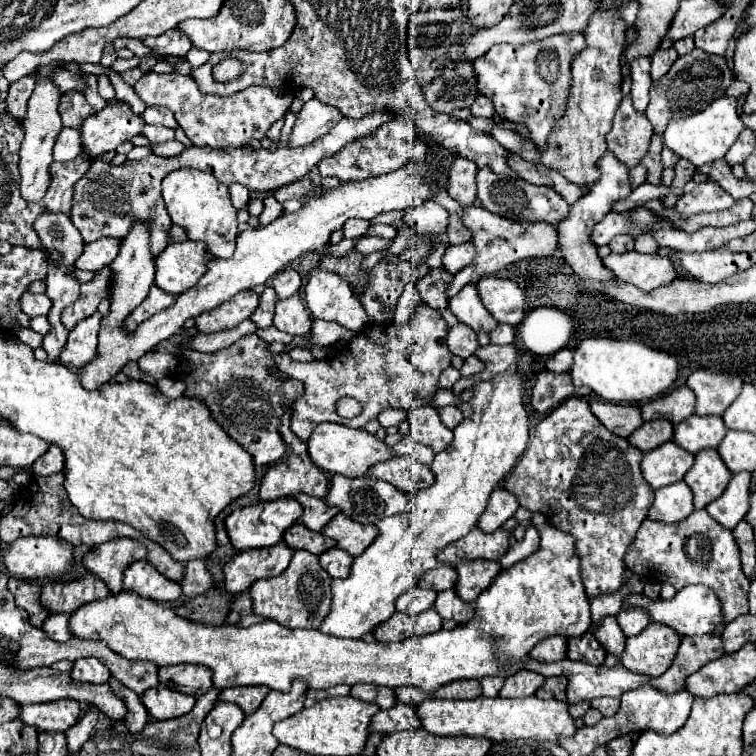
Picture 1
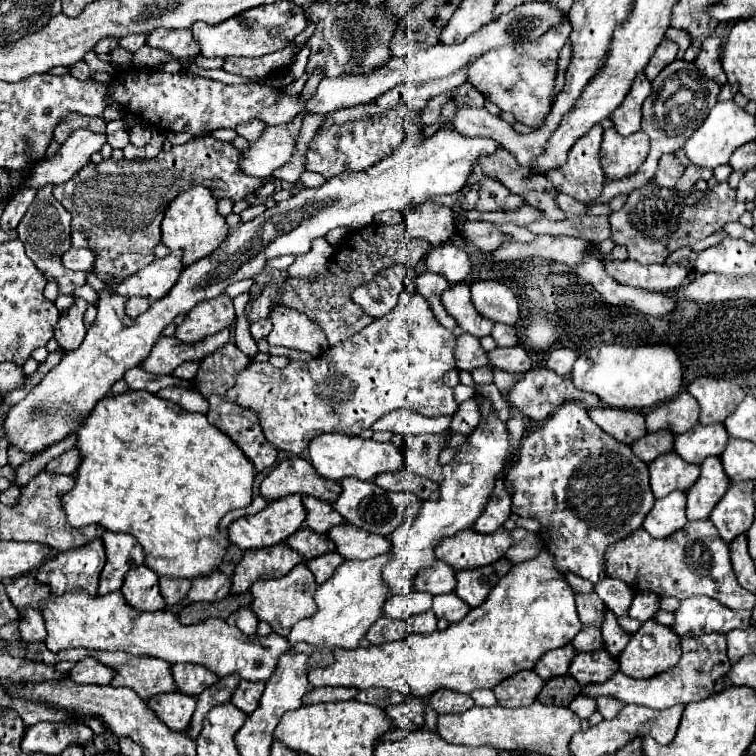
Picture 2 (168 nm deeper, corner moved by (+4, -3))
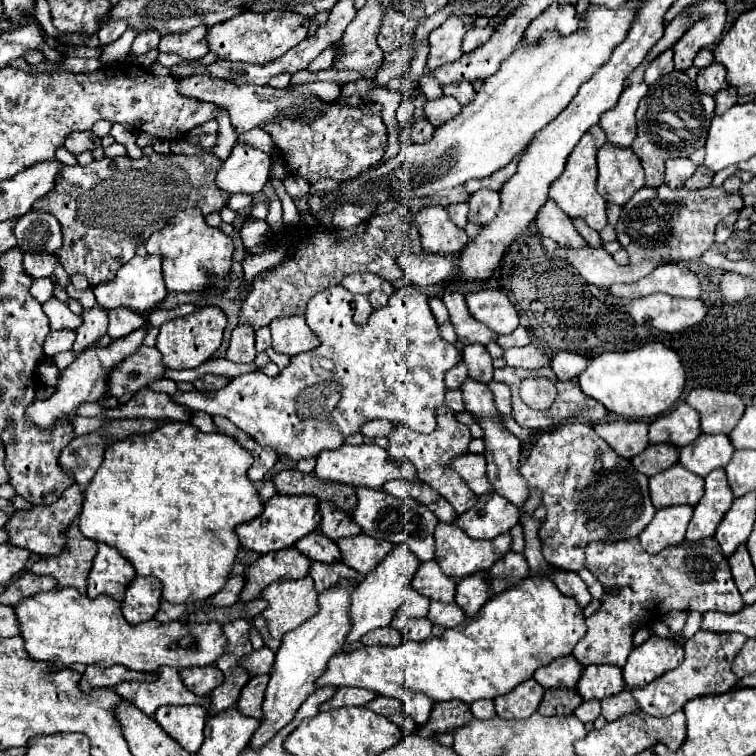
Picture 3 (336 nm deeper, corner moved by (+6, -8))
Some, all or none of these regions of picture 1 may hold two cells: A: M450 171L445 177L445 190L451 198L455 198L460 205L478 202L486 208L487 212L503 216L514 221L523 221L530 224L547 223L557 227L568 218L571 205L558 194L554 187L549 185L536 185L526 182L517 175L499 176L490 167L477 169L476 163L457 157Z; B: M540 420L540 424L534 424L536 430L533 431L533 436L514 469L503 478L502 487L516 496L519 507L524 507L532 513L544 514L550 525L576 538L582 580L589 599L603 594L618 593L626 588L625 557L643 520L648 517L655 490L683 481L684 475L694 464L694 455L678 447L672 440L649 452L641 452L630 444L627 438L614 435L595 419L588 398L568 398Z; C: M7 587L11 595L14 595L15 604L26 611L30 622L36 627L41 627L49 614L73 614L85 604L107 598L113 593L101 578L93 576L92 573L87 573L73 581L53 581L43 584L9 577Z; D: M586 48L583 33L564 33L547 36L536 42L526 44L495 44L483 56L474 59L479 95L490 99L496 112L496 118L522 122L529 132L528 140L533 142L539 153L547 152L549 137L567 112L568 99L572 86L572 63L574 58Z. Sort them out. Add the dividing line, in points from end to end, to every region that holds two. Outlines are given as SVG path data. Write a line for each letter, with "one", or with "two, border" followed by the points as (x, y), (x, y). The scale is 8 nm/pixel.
A: two, border (477, 169), (475, 173), (477, 201)
B: two, border (643, 453), (639, 463), (640, 471), (642, 477), (654, 490)
C: two, border (42, 584), (40, 586), (39, 602), (49, 613)
D: one

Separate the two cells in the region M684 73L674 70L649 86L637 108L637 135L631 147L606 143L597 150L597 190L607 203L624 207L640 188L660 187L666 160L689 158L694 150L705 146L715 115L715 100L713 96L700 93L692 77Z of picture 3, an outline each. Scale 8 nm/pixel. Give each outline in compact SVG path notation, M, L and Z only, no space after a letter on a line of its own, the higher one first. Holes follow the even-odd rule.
M674 70L662 76L649 86L637 108L637 135L631 144L631 150L638 152L647 187L657 188L663 185L666 160L689 158L694 150L705 146L708 129L715 115L715 100L713 96L700 93L692 77L684 73Z
M606 143L597 150L597 190L607 203L624 207L645 186L638 152Z

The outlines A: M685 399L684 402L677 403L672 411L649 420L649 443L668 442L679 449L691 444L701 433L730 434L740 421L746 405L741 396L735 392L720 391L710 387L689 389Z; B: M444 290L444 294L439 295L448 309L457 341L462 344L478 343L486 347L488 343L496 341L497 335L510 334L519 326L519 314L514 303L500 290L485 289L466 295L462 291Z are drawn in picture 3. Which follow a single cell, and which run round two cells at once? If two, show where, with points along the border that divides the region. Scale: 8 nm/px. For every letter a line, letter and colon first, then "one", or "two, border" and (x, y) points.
A: two, border (684, 401), (697, 411), (701, 432)
B: two, border (465, 295), (465, 303), (469, 312), (497, 334)

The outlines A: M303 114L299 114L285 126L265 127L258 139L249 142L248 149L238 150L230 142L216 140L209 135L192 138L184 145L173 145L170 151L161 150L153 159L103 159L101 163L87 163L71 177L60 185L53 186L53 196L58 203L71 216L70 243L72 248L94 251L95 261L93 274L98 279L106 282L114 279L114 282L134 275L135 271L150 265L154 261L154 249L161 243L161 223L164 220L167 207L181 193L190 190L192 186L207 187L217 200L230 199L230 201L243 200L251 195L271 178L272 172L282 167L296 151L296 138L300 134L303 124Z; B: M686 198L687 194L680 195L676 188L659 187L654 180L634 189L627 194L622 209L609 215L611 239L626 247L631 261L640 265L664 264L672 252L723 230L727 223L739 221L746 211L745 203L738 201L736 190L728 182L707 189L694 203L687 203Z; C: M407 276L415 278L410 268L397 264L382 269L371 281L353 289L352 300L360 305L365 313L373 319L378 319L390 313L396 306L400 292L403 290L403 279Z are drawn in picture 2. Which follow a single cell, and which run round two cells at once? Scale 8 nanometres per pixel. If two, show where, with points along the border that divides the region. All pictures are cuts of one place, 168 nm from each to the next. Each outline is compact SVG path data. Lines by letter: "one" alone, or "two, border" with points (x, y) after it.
A: two, border (240, 150), (238, 168), (251, 177), (264, 180)
B: one
C: one

